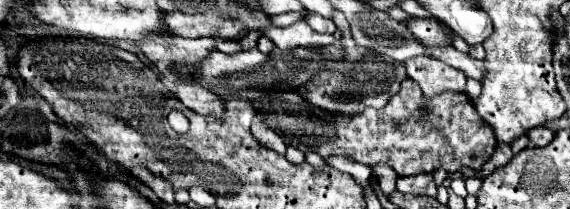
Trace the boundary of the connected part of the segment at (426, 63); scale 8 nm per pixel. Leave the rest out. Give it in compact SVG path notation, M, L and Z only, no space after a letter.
M418 55L404 61L406 73L414 79L426 97L436 97L444 91L464 91L466 75L432 55Z

